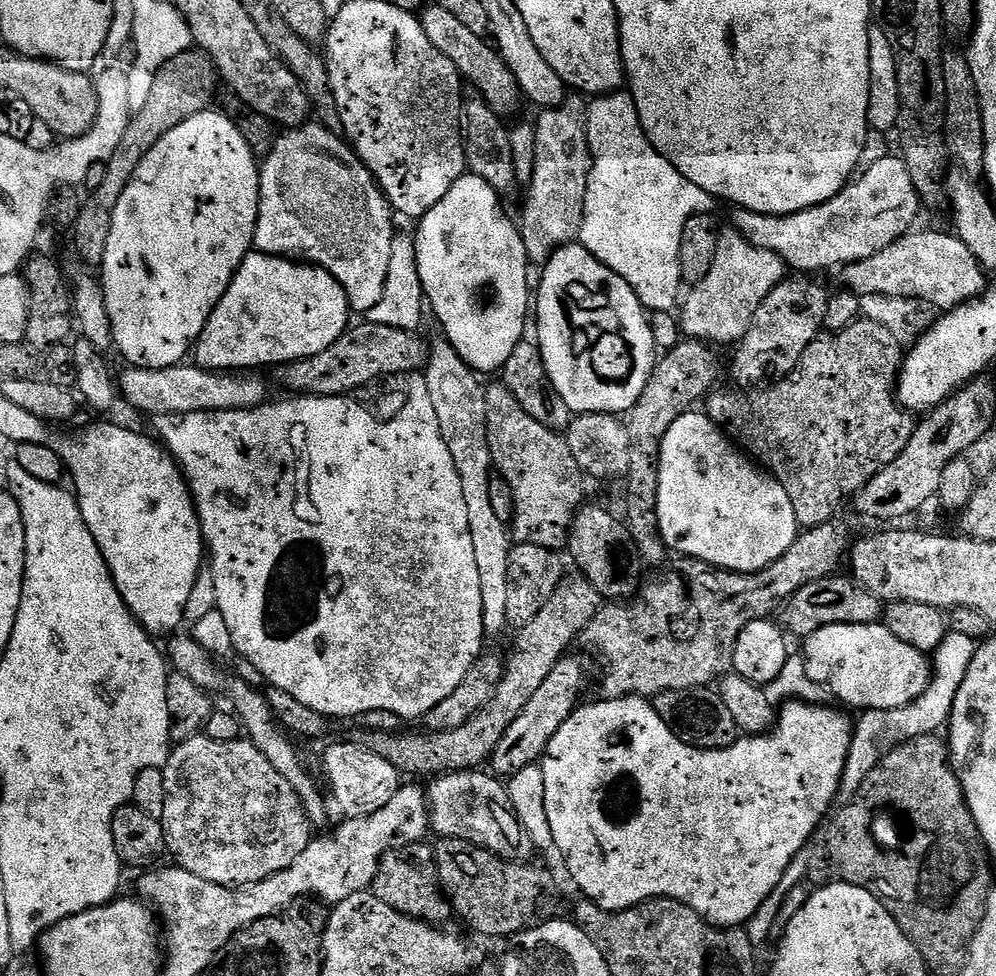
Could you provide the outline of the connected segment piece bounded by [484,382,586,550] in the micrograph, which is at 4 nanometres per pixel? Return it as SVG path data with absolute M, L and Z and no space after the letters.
M503 382L492 385L489 383L484 393L486 394L486 430L492 466L499 475L506 478L514 494L516 515L512 518L510 528L515 539L522 544L533 544L553 550L563 549L567 545L568 532L572 529L574 518L585 503L584 483L586 483L586 477L580 471L578 462L574 462L574 454L570 454L567 439L561 433L542 426L542 422L534 422L534 418L530 418L530 414L522 410L518 398L514 398L512 391Z

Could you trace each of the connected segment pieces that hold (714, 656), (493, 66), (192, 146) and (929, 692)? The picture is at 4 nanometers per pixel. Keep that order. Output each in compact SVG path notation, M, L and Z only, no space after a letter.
M836 523L801 531L790 550L761 572L726 572L700 560L684 558L677 568L665 567L661 576L654 577L649 584L647 581L635 602L609 603L592 619L582 637L583 643L588 643L604 659L603 695L608 698L634 695L654 698L663 692L707 689L715 685L733 671L732 655L736 643L740 632L746 630L750 622L769 619L773 615L772 607L783 605L795 592L802 590L802 586L810 586L810 582L824 580L841 571L840 563L843 560L845 563L854 535L846 525Z
M431 3L426 8L427 6L421 11L420 24L426 31L426 36L430 42L434 43L438 50L442 50L450 58L465 81L474 82L475 91L496 113L507 116L517 106L518 102L521 103L522 93L517 84L517 78L506 65L503 57L481 33L463 25L450 11L435 3Z
M209 110L194 114L194 118L186 118L170 134L166 134L142 158L138 170L132 175L132 181L126 186L122 198L118 198L118 206L114 210L114 222L110 226L110 238L106 242L106 254L102 265L102 287L104 289L104 305L110 314L112 327L111 343L128 359L127 363L134 368L175 368L185 359L184 355L193 351L199 341L202 330L216 312L218 302L226 294L234 274L242 266L242 262L253 251L256 239L256 223L258 222L258 206L260 205L260 165L258 158L250 150L246 138L238 130L236 123L220 110Z
M949 632L942 646L938 646L938 650L931 653L928 688L915 702L891 712L872 710L867 713L868 720L855 721L852 742L846 758L846 770L842 774L838 793L841 801L847 802L854 798L854 794L862 786L870 770L878 766L884 753L892 751L899 744L905 744L907 740L935 736L947 725L948 719L952 717L958 686L962 686L962 678L966 678L966 670L970 670L970 662L974 662L977 647L977 641L966 638L966 634Z

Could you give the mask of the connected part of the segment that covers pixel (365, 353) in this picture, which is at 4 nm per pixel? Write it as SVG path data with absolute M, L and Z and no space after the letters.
M361 322L360 325L349 327L343 336L334 342L322 354L314 354L305 360L294 360L284 362L279 365L276 376L280 379L280 384L284 388L289 388L289 393L302 396L348 396L356 394L363 384L372 384L375 380L380 380L383 376L404 376L415 373L423 369L426 363L426 348L420 345L419 335L404 330L398 330L392 326L382 326L381 324L370 324Z

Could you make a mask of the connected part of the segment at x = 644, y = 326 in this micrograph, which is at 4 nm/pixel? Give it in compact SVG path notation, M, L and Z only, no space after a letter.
M573 242L562 246L549 258L547 264L543 265L540 276L540 289L534 292L534 328L536 324L536 332L540 335L538 339L538 347L544 365L548 371L550 382L554 386L554 390L558 390L558 394L562 398L562 402L566 402L566 406L570 406L570 410L574 414L583 414L585 412L606 412L609 414L626 414L638 402L638 398L642 398L642 390L646 390L646 386L650 382L652 372L656 369L658 359L658 351L656 352L656 336L652 333L652 328L648 325L650 319L649 313L646 311L644 303L638 298L638 294L634 294L632 287L622 278L618 278L618 274L614 274L614 270L610 270L602 262L598 262L598 258L594 258L594 254L590 254L590 250L586 250L584 245L579 242Z

